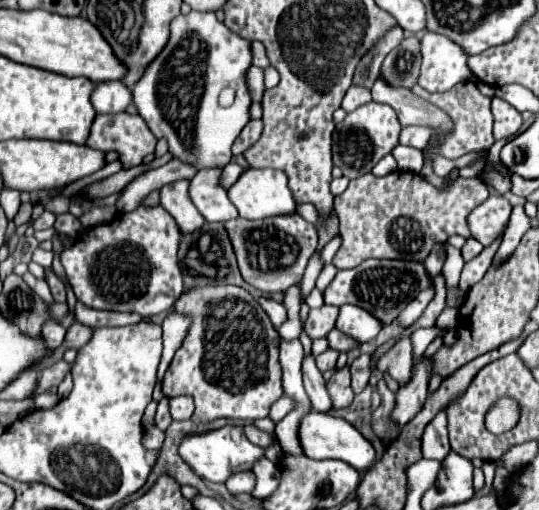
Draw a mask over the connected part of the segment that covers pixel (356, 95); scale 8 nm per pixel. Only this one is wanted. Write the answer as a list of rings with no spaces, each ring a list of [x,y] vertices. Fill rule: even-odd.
[[[350,88],[350,90],[346,92],[344,100],[342,100],[342,108],[344,108],[346,112],[350,112],[352,108],[356,108],[356,106],[368,102],[368,100],[372,100],[372,98],[370,98],[370,90],[366,90],[366,88]]]

